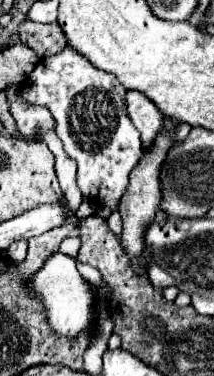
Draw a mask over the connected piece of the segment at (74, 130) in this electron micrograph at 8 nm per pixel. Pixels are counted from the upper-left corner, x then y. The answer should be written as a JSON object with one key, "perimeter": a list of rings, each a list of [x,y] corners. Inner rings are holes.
{"perimeter":[[[66,46],[58,55],[38,61],[30,79],[20,85],[20,93],[24,101],[42,105],[52,113],[56,135],[62,139],[66,153],[78,163],[78,187],[82,195],[90,197],[96,205],[116,209],[126,191],[128,175],[142,155],[140,133],[126,113],[126,89],[122,83],[114,75],[96,69],[82,53]]]}

